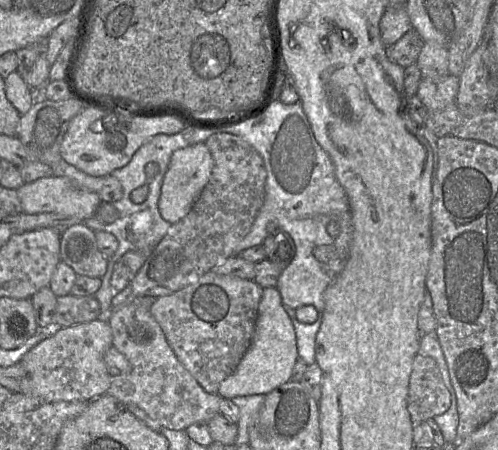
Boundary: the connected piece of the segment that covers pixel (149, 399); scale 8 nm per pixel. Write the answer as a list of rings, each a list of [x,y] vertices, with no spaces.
[[[138,302],[113,307],[104,316],[112,330],[112,345],[131,364],[131,371],[120,376],[111,376],[107,394],[124,405],[142,409],[163,428],[186,430],[197,423],[208,423],[220,412],[221,397],[206,392],[190,372],[180,363],[169,346],[165,335],[147,308]]]

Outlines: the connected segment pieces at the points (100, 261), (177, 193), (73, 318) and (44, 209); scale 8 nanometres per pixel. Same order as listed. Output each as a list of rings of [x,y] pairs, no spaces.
[[[85,222],[62,232],[60,254],[77,276],[101,279],[107,270],[108,259],[97,248],[95,230]]]
[[[198,143],[178,149],[172,154],[158,201],[159,213],[165,221],[174,225],[190,212],[206,186],[213,166],[214,161],[206,143]]]
[[[66,295],[57,298],[55,325],[69,327],[100,317],[100,305],[94,296]]]
[[[52,175],[25,183],[17,194],[27,214],[64,214],[81,221],[92,218],[102,204],[97,192],[80,189],[65,176]]]

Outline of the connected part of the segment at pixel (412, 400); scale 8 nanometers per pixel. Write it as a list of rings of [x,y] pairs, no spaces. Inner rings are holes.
[[[417,354],[409,379],[407,408],[414,426],[449,409],[450,393],[436,361]]]

